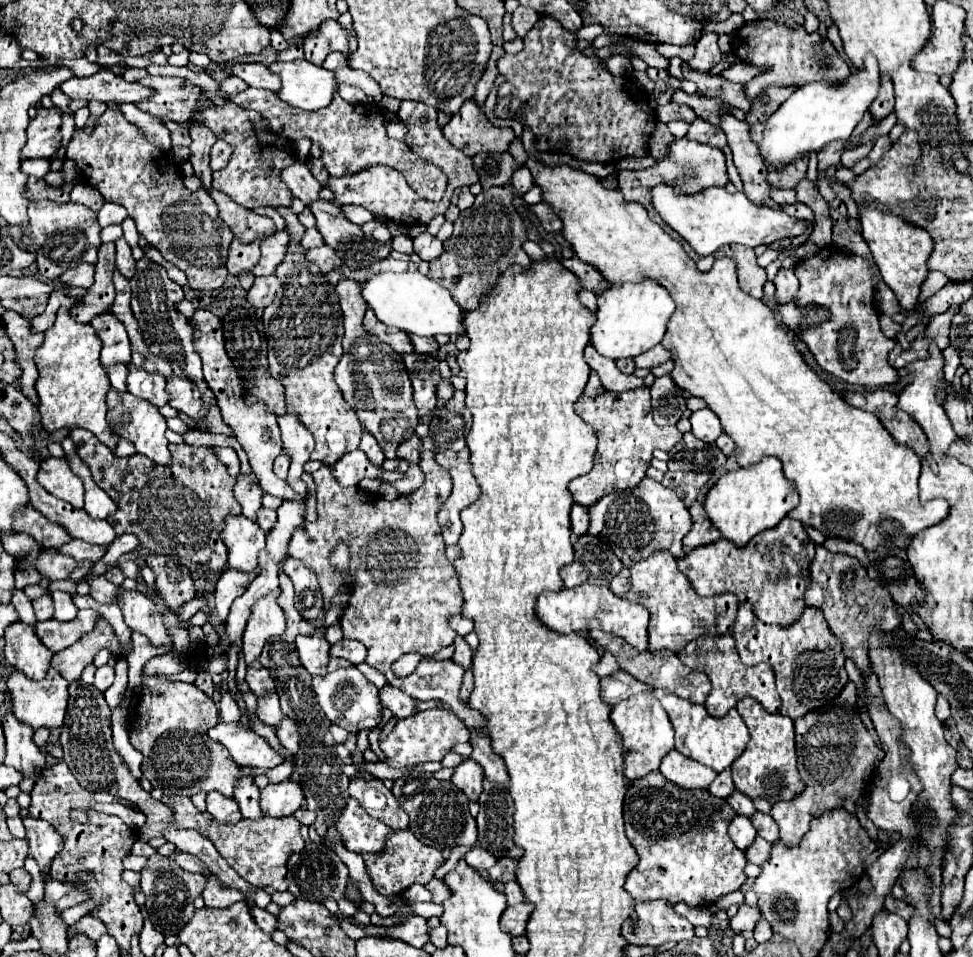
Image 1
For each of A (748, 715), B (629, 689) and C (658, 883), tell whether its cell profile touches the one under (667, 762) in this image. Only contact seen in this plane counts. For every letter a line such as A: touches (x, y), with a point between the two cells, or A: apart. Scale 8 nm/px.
A: apart
B: apart
C: touches (679, 784)

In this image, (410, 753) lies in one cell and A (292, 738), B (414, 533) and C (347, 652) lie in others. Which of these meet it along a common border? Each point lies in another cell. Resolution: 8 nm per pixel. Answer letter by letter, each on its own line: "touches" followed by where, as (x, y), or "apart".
A: apart
B: touches (461, 721)
C: apart

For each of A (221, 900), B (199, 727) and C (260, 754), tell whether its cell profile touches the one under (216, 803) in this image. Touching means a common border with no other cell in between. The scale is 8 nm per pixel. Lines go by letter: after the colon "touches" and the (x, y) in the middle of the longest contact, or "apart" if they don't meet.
A: apart
B: touches (220, 793)
C: apart

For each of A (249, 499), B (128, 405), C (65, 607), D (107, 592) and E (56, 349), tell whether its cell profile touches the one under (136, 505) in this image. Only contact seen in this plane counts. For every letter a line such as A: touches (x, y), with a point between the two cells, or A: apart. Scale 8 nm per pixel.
A: touches (234, 496)
B: touches (153, 461)
C: apart
D: apart
E: touches (94, 436)

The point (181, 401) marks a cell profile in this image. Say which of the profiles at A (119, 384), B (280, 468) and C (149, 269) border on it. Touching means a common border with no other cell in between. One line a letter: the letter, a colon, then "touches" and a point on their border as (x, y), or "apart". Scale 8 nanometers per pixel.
A: apart
B: apart
C: touches (200, 399)

